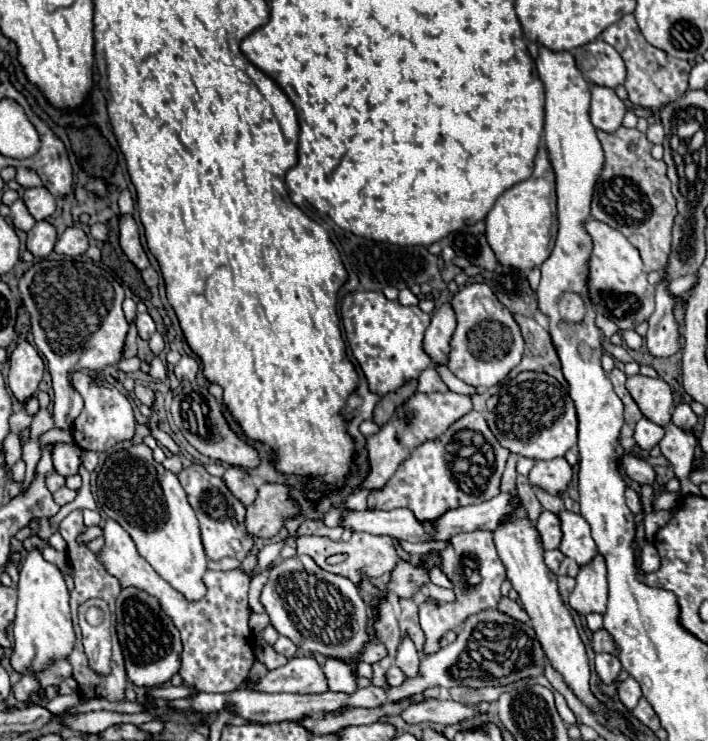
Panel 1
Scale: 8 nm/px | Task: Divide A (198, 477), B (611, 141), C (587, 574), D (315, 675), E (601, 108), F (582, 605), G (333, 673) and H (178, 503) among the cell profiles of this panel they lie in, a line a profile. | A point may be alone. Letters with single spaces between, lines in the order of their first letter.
A
B
C F
D
E
G
H

